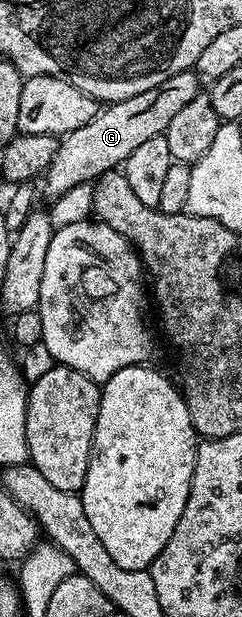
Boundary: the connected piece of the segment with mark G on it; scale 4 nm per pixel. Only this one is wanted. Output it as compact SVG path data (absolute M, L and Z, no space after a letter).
M184 70L147 92L139 92L139 96L108 103L104 108L98 109L96 116L87 120L83 128L75 128L75 132L60 135L55 160L51 160L43 175L49 198L57 199L76 185L96 183L108 170L118 169L124 164L127 156L131 156L131 152L135 152L139 144L164 134L172 118L197 98L197 82L199 83L199 78L193 70Z

